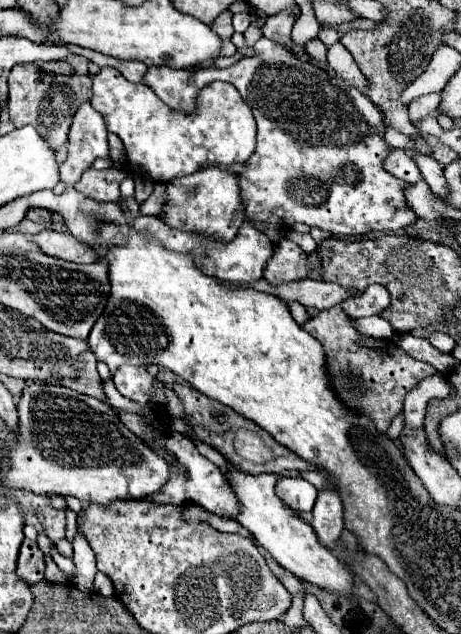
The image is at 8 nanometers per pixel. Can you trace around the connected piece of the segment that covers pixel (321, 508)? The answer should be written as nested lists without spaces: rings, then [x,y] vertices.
[[[325,489],[317,495],[317,503],[311,511],[309,523],[319,543],[325,545],[329,551],[333,551],[343,531],[343,503],[335,491]]]

